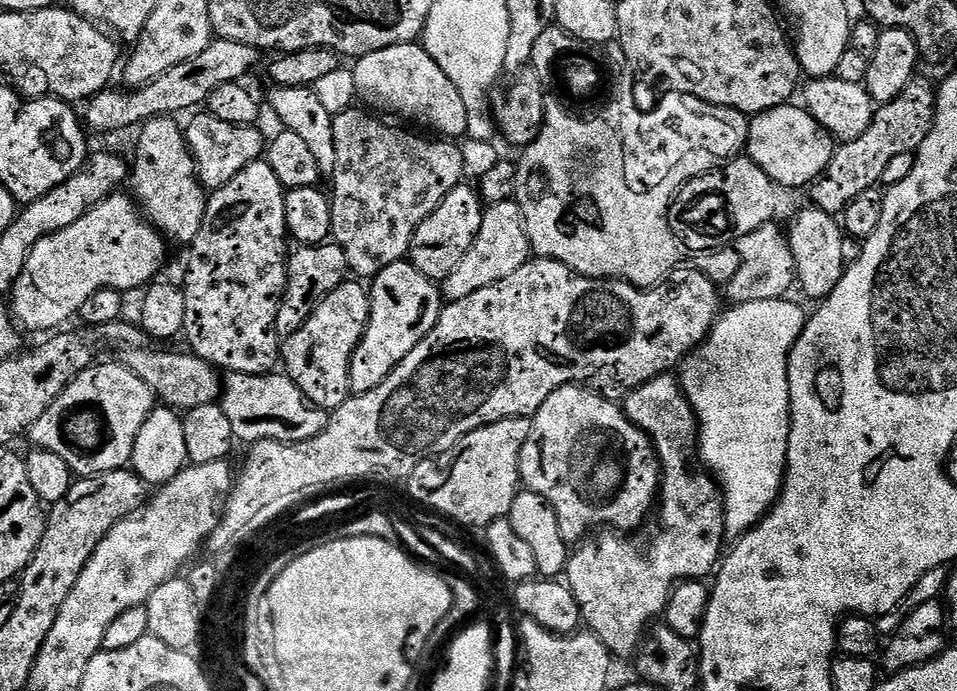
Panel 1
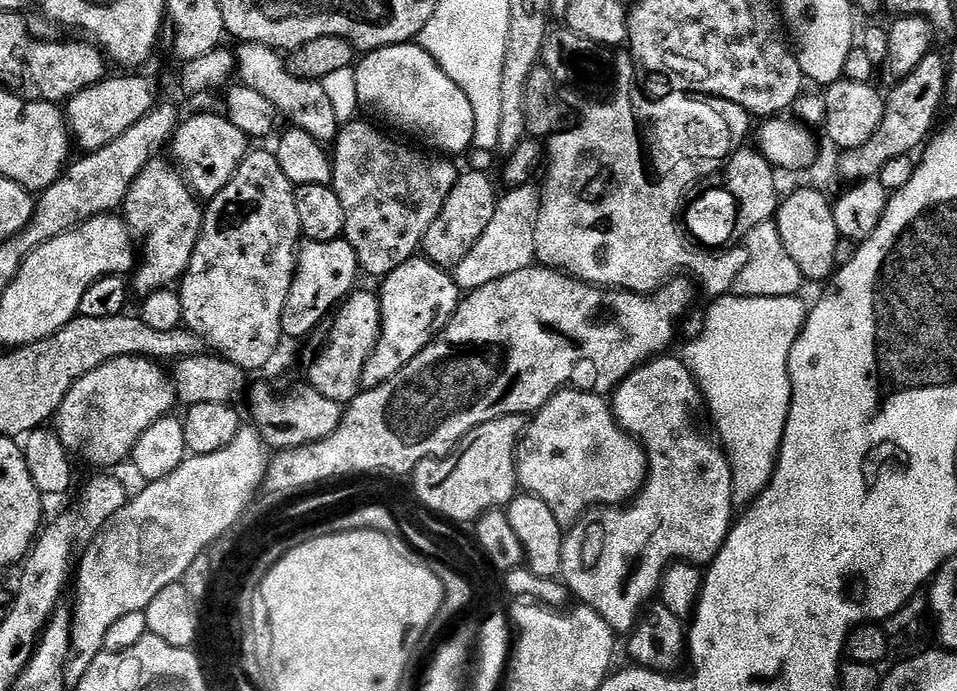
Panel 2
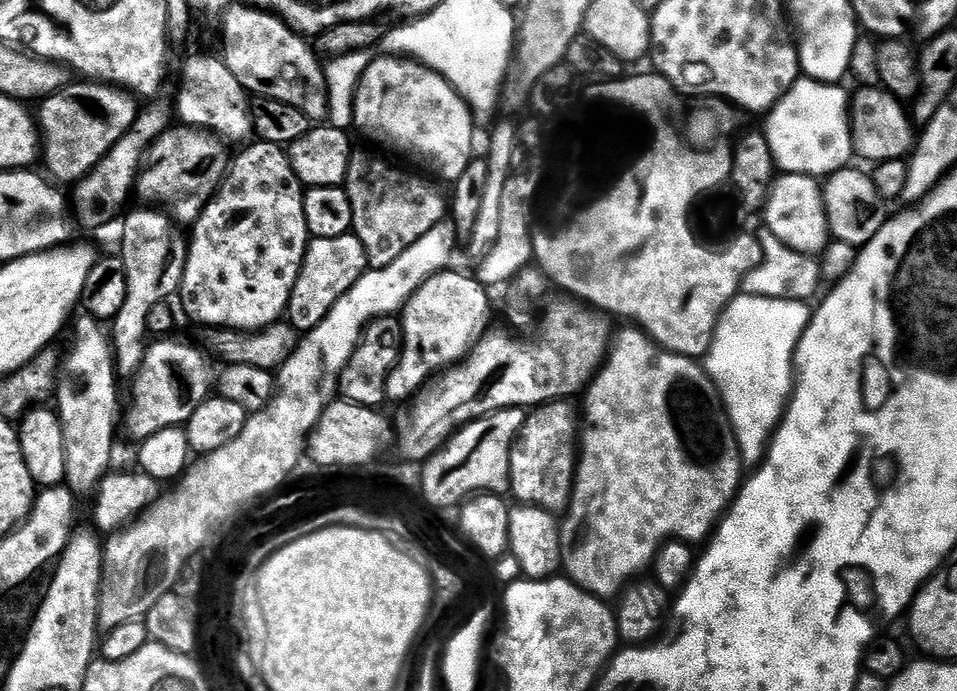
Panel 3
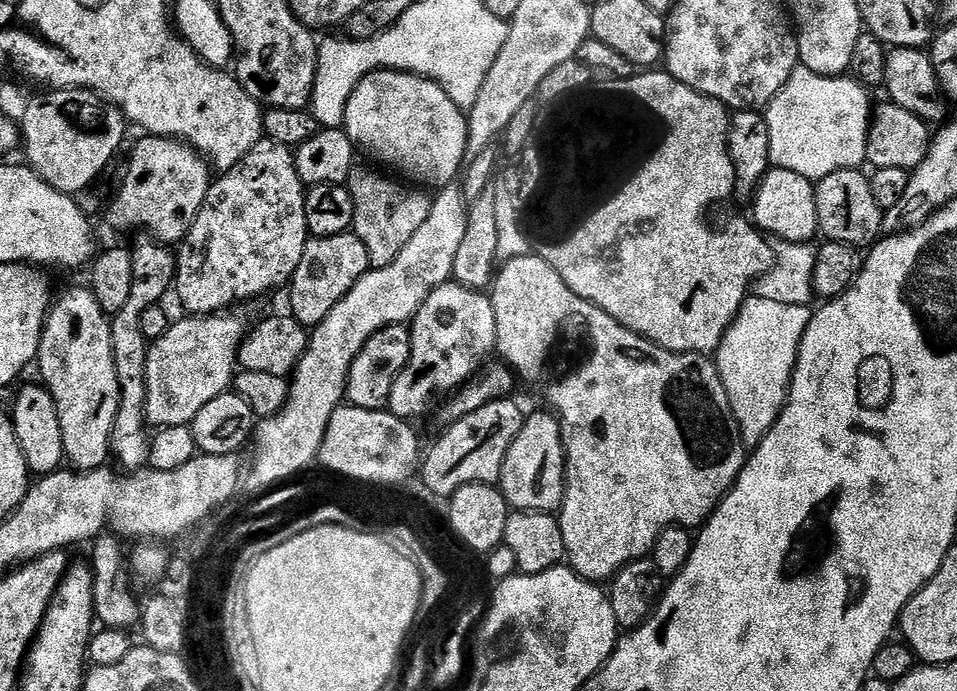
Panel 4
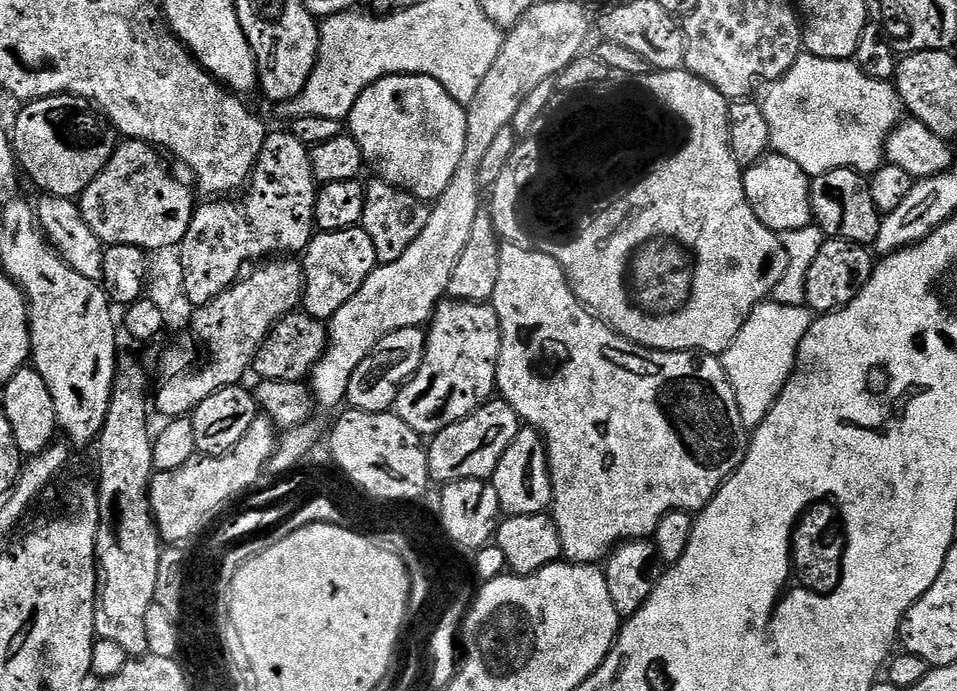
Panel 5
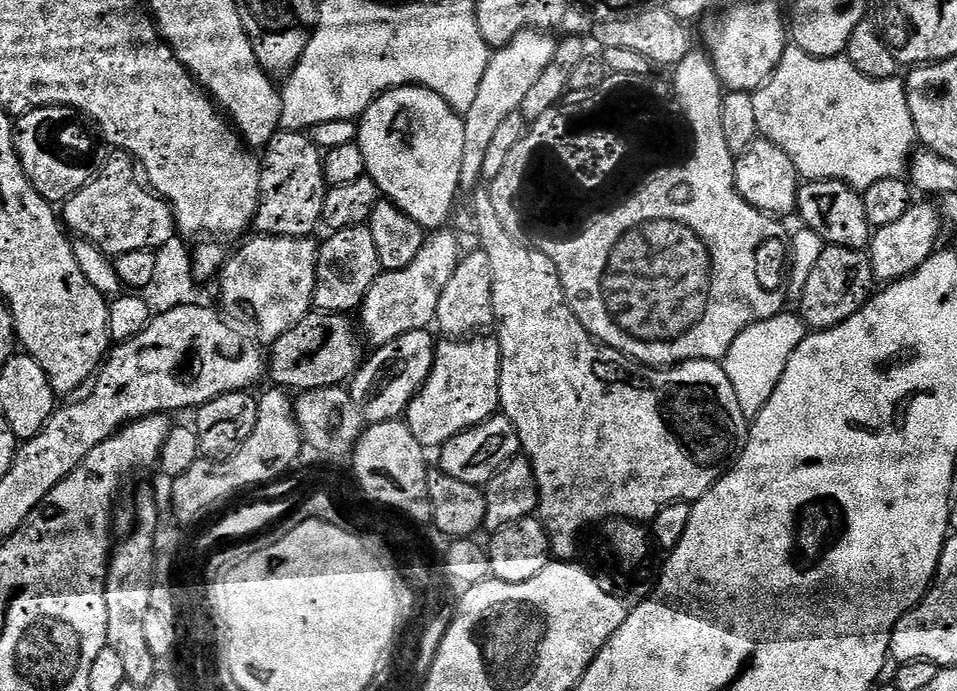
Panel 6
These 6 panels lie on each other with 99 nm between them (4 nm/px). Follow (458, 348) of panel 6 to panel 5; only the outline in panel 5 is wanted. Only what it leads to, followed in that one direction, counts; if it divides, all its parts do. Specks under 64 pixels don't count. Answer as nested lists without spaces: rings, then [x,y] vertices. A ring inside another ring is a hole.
[[[445,299],[437,304],[426,328],[422,366],[404,383],[394,405],[397,416],[422,438],[437,436],[446,426],[464,420],[497,391],[496,363],[500,357],[500,323],[491,303],[471,304]]]

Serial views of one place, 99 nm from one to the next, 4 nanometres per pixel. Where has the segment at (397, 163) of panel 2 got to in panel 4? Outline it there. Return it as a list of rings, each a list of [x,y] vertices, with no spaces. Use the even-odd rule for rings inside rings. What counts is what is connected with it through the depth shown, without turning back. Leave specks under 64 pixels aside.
[[[357,166],[353,168],[346,185],[348,193],[354,198],[351,231],[367,246],[372,268],[384,268],[395,262],[402,254],[406,242],[410,242],[410,238],[422,230],[432,213],[433,197],[427,191],[404,182],[399,183],[387,180],[380,172],[371,172],[368,168]]]

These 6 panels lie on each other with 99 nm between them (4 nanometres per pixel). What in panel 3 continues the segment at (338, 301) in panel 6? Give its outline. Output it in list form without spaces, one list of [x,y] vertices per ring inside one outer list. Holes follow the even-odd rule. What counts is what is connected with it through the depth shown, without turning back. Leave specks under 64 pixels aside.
[[[355,234],[309,239],[298,282],[294,282],[294,290],[290,294],[287,323],[300,334],[318,326],[318,322],[322,322],[322,318],[330,314],[334,302],[338,302],[338,298],[342,298],[342,294],[346,294],[346,290],[350,290],[350,286],[354,286],[354,282],[358,282],[358,278],[362,278],[366,271],[369,271],[366,250]]]

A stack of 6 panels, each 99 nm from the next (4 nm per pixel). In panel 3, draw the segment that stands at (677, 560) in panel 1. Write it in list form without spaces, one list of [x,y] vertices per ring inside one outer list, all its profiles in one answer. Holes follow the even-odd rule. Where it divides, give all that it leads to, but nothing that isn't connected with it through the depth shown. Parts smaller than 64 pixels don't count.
[[[628,326],[628,329],[619,336],[620,333],[615,337],[600,371],[588,385],[586,395],[583,397],[585,400],[582,416],[583,419],[584,416],[588,419],[588,429],[584,432],[584,448],[582,444],[574,473],[572,499],[560,525],[560,562],[567,579],[580,588],[585,588],[593,596],[601,598],[619,597],[625,591],[626,585],[635,581],[639,577],[636,575],[647,564],[649,567],[655,561],[656,553],[669,541],[707,541],[742,487],[742,475],[740,476],[742,461],[740,447],[736,445],[736,434],[728,422],[728,413],[725,412],[724,404],[720,400],[720,391],[716,389],[716,383],[708,377],[703,367],[691,356],[679,356],[676,352],[669,352],[668,349],[660,347],[655,340],[635,327]]]

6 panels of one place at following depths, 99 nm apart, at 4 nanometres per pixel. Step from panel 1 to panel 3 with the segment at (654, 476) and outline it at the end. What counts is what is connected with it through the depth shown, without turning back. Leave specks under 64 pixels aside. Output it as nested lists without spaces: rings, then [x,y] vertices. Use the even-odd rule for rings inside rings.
[[[553,402],[550,404],[542,404],[539,405],[529,415],[528,420],[524,424],[524,429],[520,431],[520,435],[517,436],[516,441],[512,443],[512,453],[510,454],[510,492],[511,495],[516,495],[517,497],[515,498],[519,503],[522,504],[534,504],[538,508],[544,508],[548,512],[551,512],[553,514],[560,514],[567,509],[571,499],[572,499],[572,485],[574,483],[574,473],[576,471],[576,465],[578,463],[578,448],[576,445],[576,448],[574,445],[572,445],[572,435],[575,434],[576,432],[576,416],[578,420],[578,412],[576,409],[576,412],[574,409],[571,408],[570,405],[571,403],[568,402]]]

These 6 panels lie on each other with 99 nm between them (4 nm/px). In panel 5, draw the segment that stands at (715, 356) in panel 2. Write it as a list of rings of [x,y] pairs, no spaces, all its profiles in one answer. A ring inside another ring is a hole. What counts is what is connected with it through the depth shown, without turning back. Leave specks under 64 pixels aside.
[[[761,302],[756,309],[746,318],[738,338],[724,352],[722,363],[724,373],[728,375],[730,386],[734,390],[734,398],[738,398],[738,414],[742,414],[742,422],[745,428],[755,430],[760,427],[764,419],[770,414],[784,385],[788,383],[788,377],[792,375],[796,367],[796,355],[803,342],[805,334],[810,330],[814,319],[814,313],[807,306],[788,306],[773,302]]]

